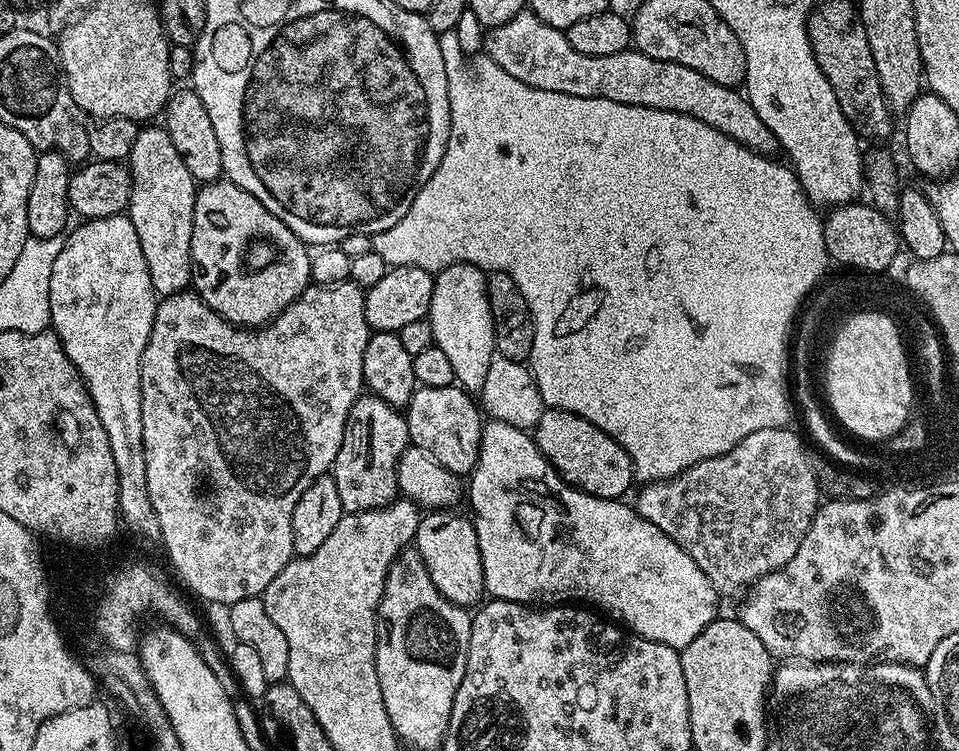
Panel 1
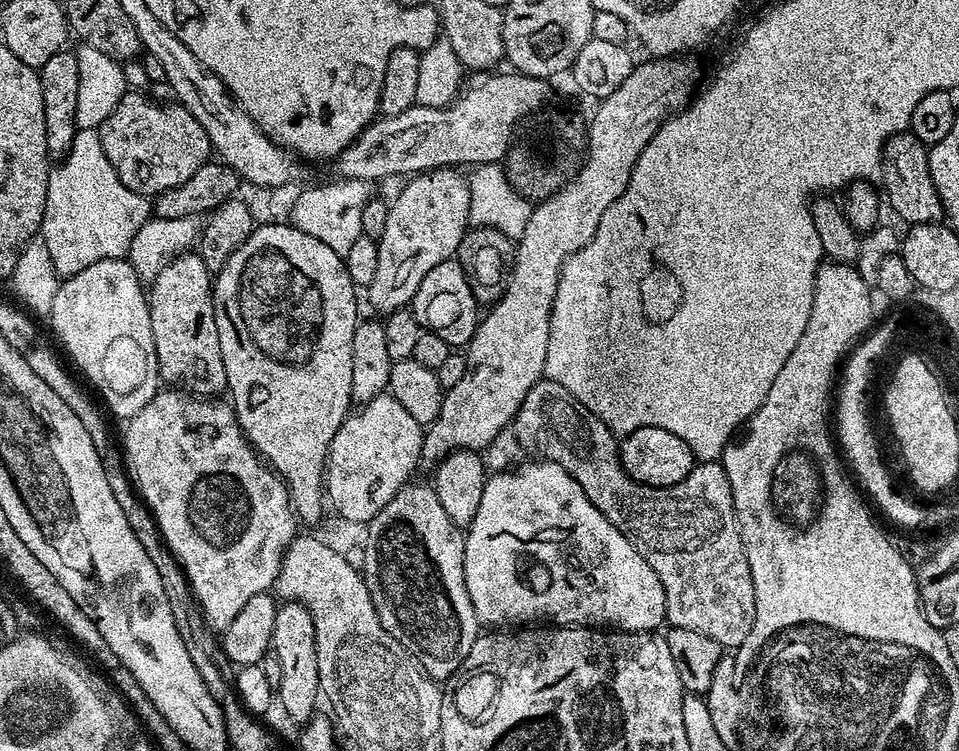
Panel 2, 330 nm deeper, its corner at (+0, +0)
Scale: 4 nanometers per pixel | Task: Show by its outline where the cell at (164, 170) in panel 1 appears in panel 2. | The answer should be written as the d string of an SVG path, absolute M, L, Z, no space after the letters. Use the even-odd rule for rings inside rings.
M198 254L173 257L150 286L148 309L150 330L154 330L154 346L160 367L160 379L165 385L175 386L190 394L216 396L227 389L226 366L222 366L222 346L218 342L218 322L214 318L212 281L208 268Z

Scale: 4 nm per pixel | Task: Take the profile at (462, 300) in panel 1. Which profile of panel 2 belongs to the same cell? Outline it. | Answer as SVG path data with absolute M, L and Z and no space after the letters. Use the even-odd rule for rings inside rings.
M543 458L535 461L537 464L521 463L515 471L505 470L499 474L489 475L486 486L482 490L482 502L478 502L478 514L474 514L474 522L464 537L464 577L466 590L470 594L470 602L474 606L474 614L484 626L528 626L533 622L545 621L556 626L571 626L574 628L596 628L607 626L617 632L656 632L659 624L665 623L664 603L666 594L662 582L658 582L658 574L650 570L646 558L634 550L634 546L608 521L582 494L582 486L562 470L560 464Z

